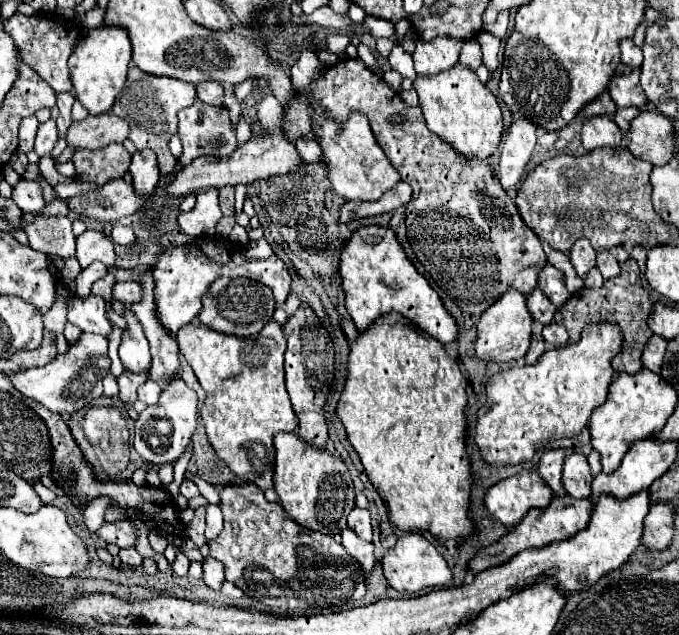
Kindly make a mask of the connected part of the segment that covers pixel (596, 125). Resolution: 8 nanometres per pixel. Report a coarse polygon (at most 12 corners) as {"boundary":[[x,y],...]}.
{"boundary":[[605,115],[581,127],[585,151],[621,145],[621,129]]}

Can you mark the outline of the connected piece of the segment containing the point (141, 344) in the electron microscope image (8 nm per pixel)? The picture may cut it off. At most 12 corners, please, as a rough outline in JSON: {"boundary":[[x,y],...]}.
{"boundary":[[133,311],[119,347],[121,363],[131,373],[149,373],[149,343]]}

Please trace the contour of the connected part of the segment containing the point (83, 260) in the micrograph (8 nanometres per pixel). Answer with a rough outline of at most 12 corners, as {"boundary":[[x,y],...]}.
{"boundary":[[101,231],[77,237],[77,261],[115,265],[113,243]]}

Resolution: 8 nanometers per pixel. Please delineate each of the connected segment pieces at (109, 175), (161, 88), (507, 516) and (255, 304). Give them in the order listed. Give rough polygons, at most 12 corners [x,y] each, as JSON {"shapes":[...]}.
{"shapes":[[[121,143],[77,149],[77,183],[115,179],[129,169]],[[131,67],[113,113],[137,149],[153,149],[167,177],[177,113],[197,99],[191,83]],[[537,471],[493,485],[485,507],[513,527],[529,509],[547,507],[553,491]],[[221,277],[199,321],[247,337],[273,317],[269,287]]]}

